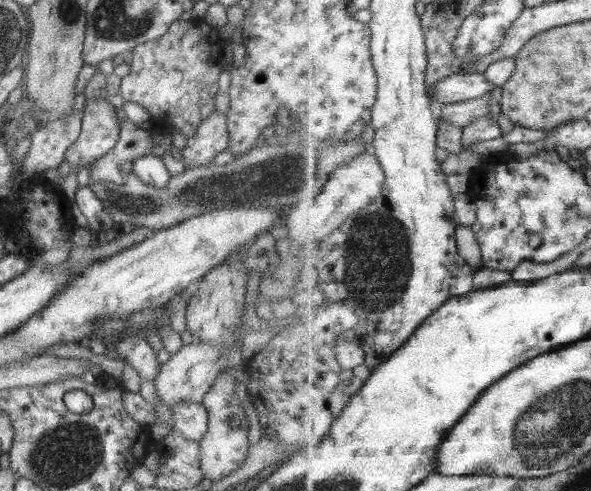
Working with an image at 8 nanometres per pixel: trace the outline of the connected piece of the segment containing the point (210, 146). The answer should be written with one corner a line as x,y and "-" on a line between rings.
215,108
196,128
194,135
186,140
186,146
180,149
183,165
194,168
212,163
213,157
227,149
228,131
225,115

